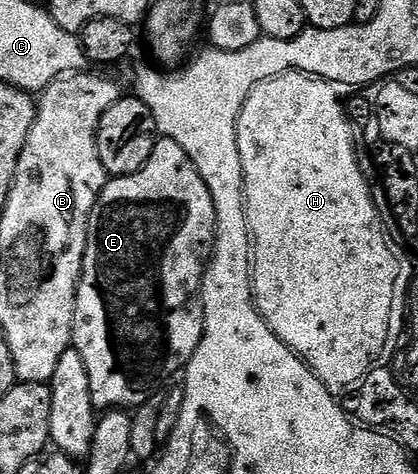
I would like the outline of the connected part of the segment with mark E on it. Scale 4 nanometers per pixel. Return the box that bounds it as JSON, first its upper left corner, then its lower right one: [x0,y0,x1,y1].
[72,139,218,410]

